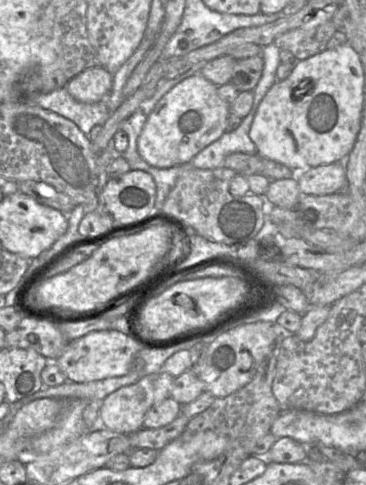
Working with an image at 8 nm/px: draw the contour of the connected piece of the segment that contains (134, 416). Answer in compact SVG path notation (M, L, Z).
M161 370L144 376L134 384L123 386L100 402L100 426L121 434L131 435L143 428L147 411L171 397L174 377Z

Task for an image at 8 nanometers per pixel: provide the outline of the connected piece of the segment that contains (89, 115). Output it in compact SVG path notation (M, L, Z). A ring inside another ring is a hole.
M66 88L49 93L23 93L19 101L40 106L73 121L87 136L93 126L103 125L110 117L106 99L95 103L80 102L74 99Z

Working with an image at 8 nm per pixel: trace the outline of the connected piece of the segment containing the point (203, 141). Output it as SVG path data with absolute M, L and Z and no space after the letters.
M197 73L169 90L155 105L138 138L141 158L156 168L189 162L225 132L230 105L217 93L217 86Z

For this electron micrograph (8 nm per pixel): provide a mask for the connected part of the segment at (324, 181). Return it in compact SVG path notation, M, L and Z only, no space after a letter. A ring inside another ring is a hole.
M335 162L297 173L297 182L301 194L329 195L339 192L346 186L344 163Z

